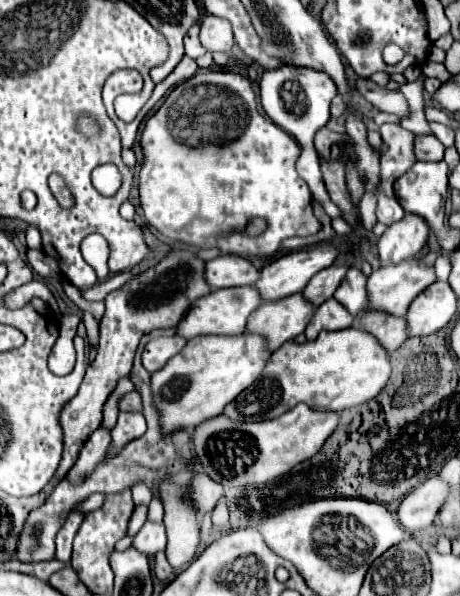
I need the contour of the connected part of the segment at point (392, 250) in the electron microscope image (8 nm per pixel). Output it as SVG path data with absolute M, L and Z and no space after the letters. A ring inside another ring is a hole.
M407 216L397 224L391 224L377 242L381 264L399 264L413 258L429 238L429 226L421 216Z

